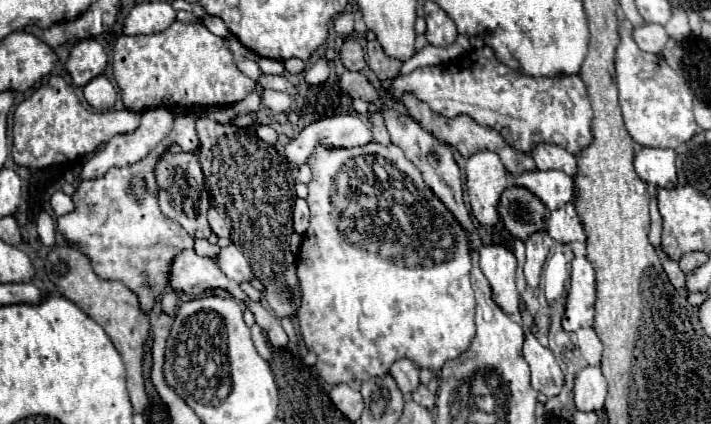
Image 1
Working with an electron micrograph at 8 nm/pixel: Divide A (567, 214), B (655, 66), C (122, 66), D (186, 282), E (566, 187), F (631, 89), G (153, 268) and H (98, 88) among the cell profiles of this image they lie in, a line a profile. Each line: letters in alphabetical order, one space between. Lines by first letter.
A
B F
C
D
E
G
H

